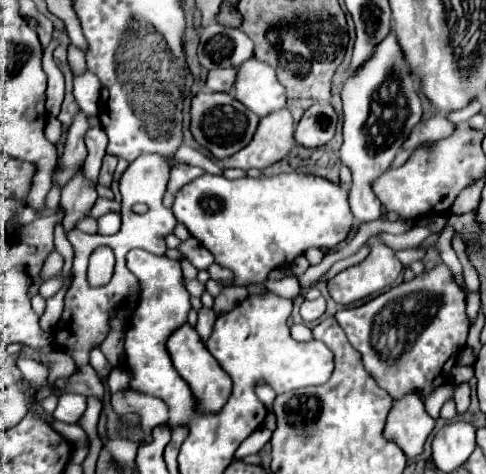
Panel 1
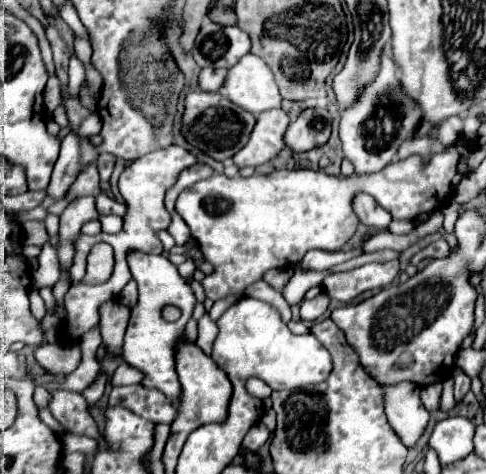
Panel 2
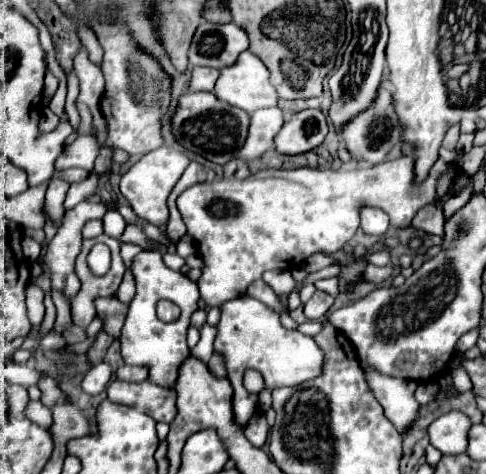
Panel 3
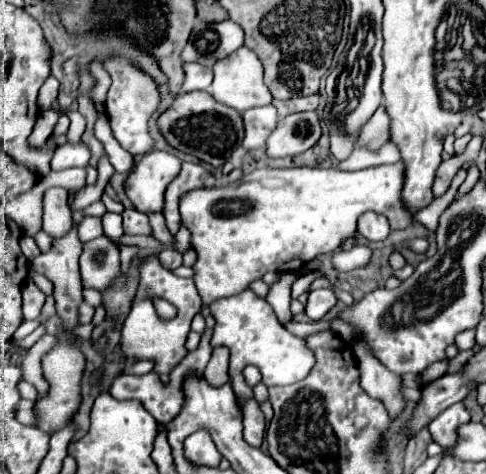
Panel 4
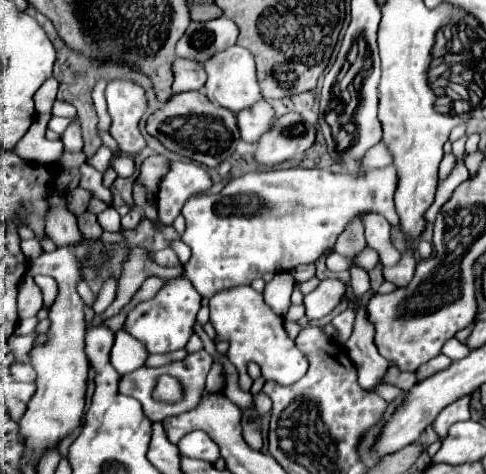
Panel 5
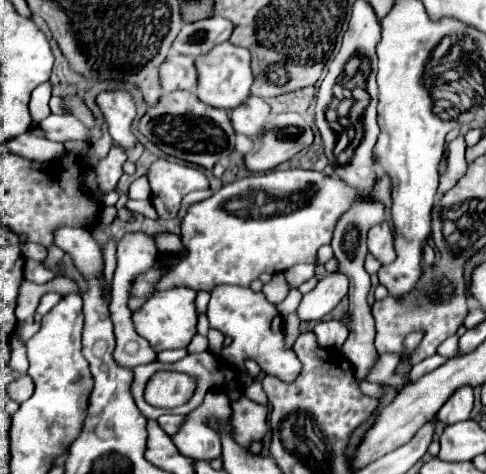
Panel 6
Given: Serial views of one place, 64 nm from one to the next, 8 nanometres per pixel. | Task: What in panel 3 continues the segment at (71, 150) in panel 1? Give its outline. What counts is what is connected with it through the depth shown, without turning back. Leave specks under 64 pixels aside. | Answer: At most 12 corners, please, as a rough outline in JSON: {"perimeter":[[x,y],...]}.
{"perimeter":[[58,176],[48,182],[46,206],[56,226],[62,222],[70,184]]}

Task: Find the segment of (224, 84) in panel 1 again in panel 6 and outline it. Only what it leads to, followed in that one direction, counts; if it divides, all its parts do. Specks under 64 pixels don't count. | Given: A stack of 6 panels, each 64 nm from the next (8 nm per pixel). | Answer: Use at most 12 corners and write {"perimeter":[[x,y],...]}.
{"perimeter":[[170,54],[160,68],[164,92],[196,86],[194,58]]}

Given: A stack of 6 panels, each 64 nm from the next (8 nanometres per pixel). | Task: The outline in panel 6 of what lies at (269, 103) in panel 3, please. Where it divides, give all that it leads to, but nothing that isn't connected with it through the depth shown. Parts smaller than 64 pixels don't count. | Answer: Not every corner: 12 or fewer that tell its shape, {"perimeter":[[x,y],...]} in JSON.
{"perimeter":[[224,42],[198,56],[202,102],[232,110],[250,98],[250,52]]}

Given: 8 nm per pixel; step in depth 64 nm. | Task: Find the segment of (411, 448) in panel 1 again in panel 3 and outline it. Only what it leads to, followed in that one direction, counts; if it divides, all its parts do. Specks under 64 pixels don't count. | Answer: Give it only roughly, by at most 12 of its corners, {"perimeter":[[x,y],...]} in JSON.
{"perimeter":[[368,370],[386,418],[406,434],[420,414],[416,382]]}

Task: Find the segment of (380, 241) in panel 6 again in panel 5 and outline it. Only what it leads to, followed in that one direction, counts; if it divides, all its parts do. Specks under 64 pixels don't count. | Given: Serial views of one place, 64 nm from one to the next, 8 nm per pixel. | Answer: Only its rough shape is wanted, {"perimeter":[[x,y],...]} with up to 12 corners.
{"perimeter":[[364,214],[364,234],[384,266],[396,266],[400,252],[390,242],[390,224]]}

